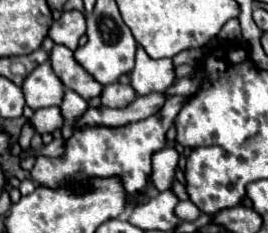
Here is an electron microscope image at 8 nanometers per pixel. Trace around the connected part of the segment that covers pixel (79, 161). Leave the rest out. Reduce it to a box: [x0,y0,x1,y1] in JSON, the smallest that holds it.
[31,95,187,203]

